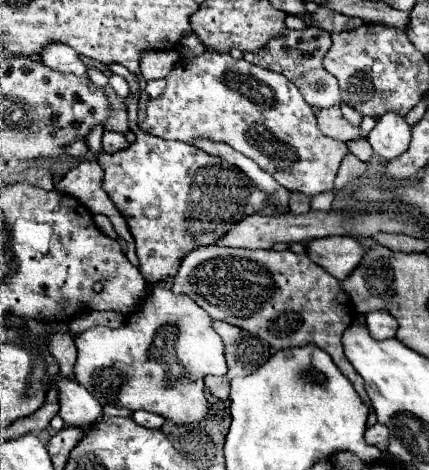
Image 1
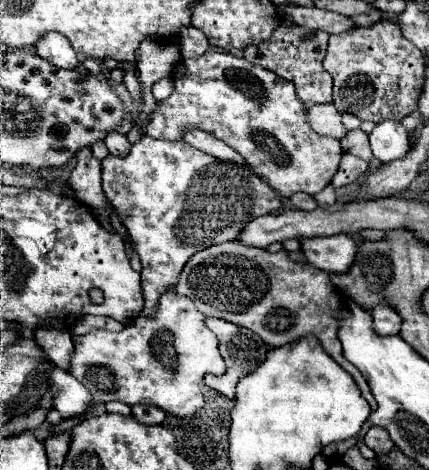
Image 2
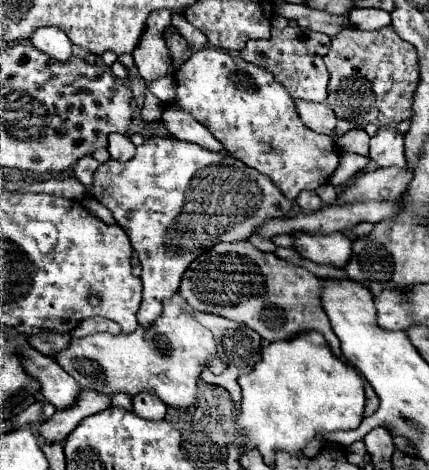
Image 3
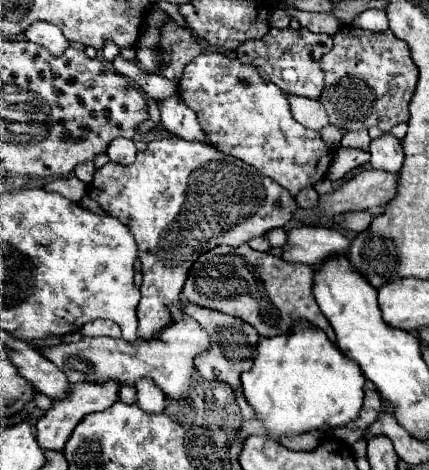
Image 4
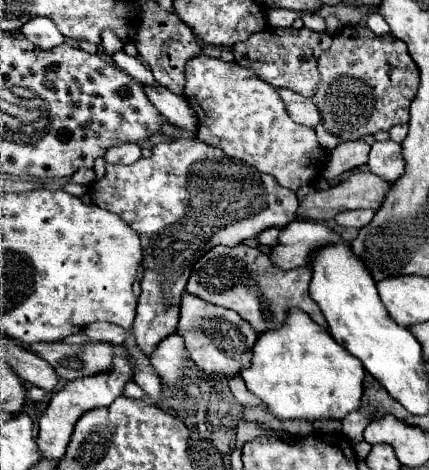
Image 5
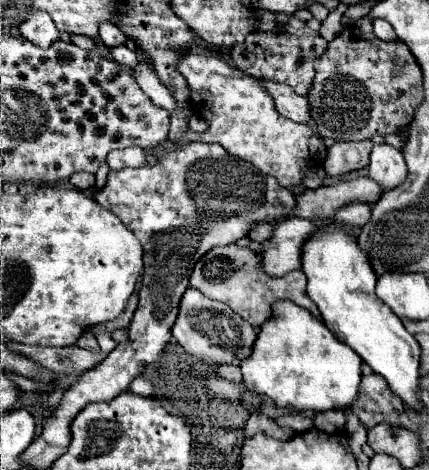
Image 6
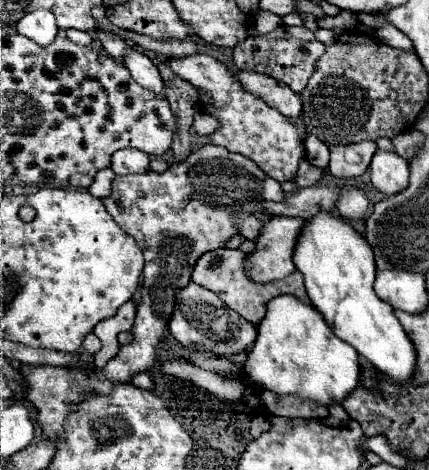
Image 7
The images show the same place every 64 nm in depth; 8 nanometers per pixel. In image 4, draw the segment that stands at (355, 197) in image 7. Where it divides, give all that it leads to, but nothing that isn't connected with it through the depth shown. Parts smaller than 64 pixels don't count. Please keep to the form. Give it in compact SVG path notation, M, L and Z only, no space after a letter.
M346 212L346 218L342 220L342 228L352 230L352 232L364 232L372 224L372 216L366 212Z

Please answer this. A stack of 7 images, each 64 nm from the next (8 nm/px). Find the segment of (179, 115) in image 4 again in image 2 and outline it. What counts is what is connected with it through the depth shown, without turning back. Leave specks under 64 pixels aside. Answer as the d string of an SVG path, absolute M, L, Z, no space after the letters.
M190 130L190 132L184 136L184 140L186 140L188 144L192 144L194 148L198 148L198 150L202 150L202 152L214 156L214 158L226 158L226 160L230 160L230 162L242 164L242 166L246 166L246 168L252 170L252 166L248 166L246 160L244 160L236 150L232 150L230 146L226 146L224 142L220 142L218 138L214 138L214 136L208 134L208 132Z

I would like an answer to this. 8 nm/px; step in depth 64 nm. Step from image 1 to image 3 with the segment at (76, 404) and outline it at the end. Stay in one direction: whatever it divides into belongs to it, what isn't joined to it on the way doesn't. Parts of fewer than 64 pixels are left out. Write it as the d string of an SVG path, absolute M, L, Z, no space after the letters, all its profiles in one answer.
M28 346L24 352L24 366L26 366L28 374L32 374L34 378L40 380L44 398L50 404L54 404L56 410L72 408L72 404L76 404L76 400L80 398L82 386L76 380L72 380L72 376L68 376L56 364L56 360L52 360Z

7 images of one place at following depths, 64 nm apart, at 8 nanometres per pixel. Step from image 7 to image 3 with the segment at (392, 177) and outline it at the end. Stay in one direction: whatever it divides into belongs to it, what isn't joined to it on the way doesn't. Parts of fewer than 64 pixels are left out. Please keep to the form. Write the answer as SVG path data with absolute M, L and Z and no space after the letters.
M394 126L380 128L370 138L370 158L378 166L404 166L404 134L398 132Z

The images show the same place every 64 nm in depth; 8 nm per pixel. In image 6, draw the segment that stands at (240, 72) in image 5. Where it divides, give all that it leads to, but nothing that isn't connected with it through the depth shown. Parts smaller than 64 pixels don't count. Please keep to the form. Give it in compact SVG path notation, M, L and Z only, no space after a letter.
M186 54L178 62L178 70L190 86L192 110L196 110L208 124L208 128L200 132L200 142L224 146L228 154L252 162L260 168L260 172L272 174L286 188L302 184L304 170L316 166L316 160L308 148L308 140L314 136L312 126L280 116L272 96L260 80L242 74L238 68L220 58Z

